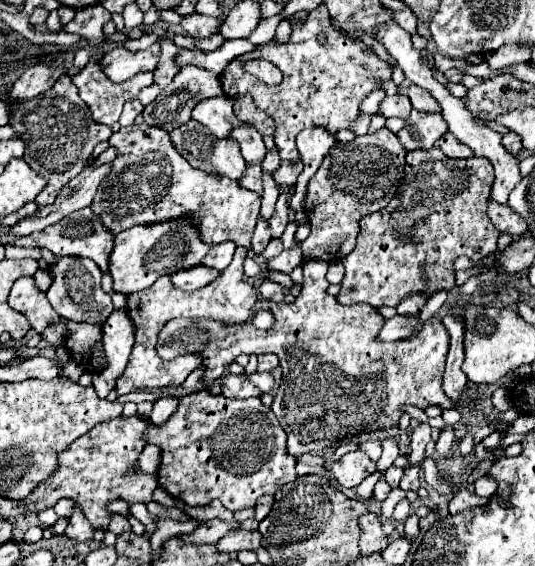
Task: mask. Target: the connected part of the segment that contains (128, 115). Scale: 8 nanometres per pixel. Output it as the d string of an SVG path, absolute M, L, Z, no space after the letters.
M137 99L127 101L125 107L123 107L123 113L121 113L121 117L119 117L121 127L129 127L129 125L133 125L135 117L137 117L141 111L143 111L143 105L141 105Z

